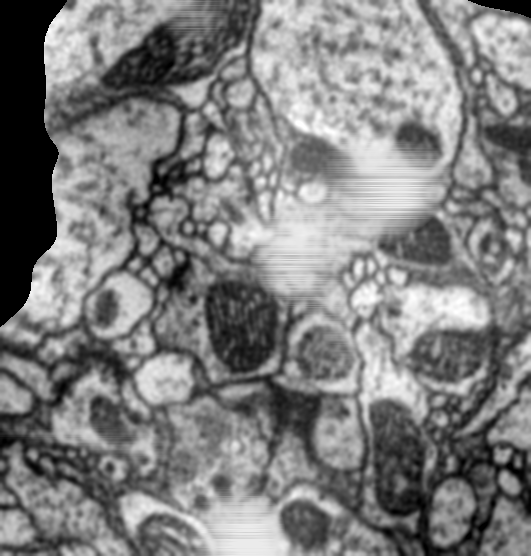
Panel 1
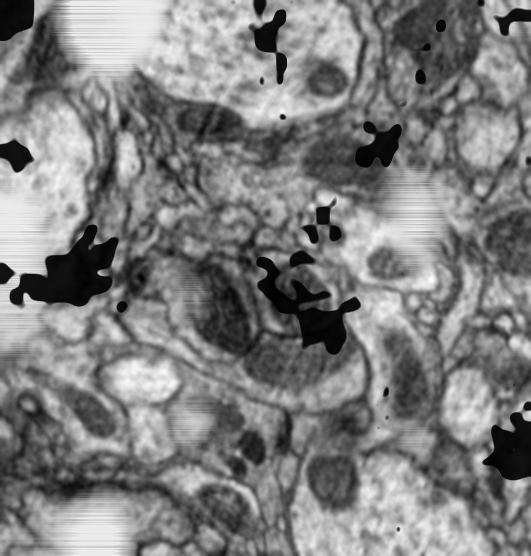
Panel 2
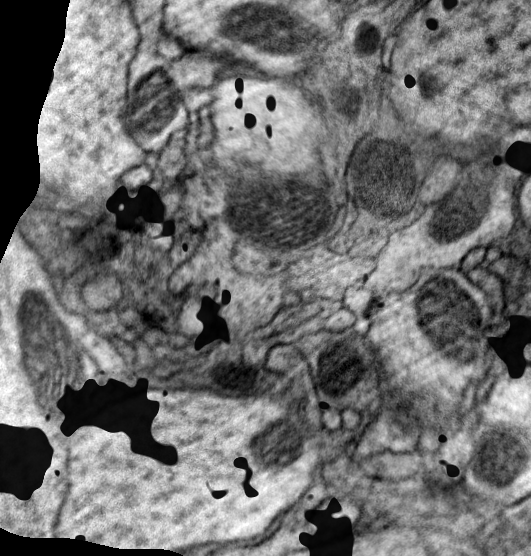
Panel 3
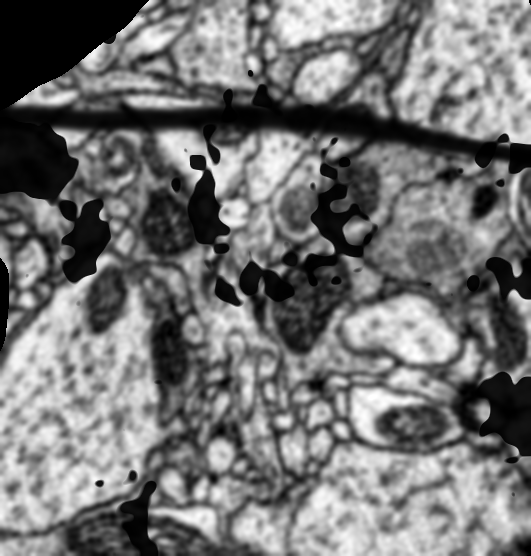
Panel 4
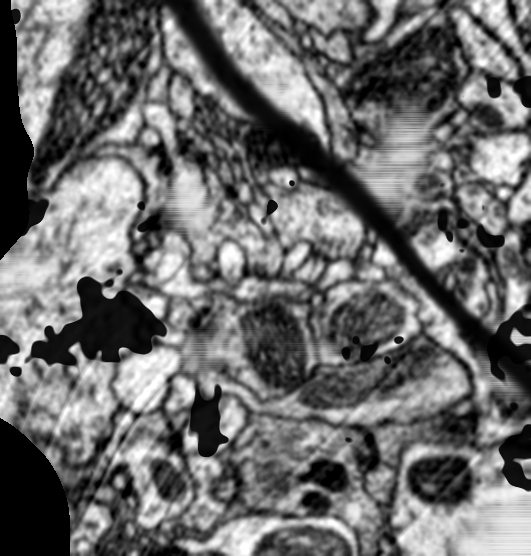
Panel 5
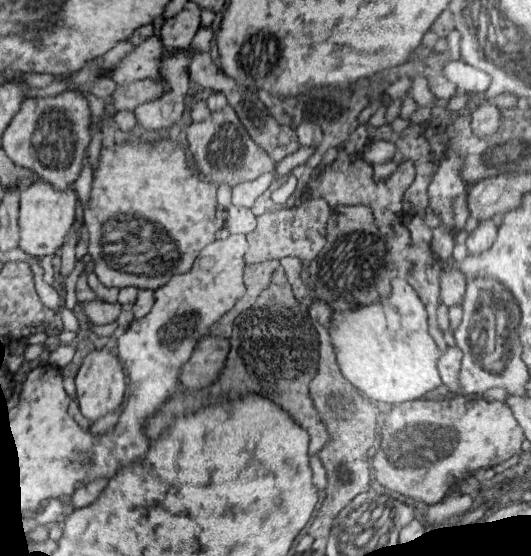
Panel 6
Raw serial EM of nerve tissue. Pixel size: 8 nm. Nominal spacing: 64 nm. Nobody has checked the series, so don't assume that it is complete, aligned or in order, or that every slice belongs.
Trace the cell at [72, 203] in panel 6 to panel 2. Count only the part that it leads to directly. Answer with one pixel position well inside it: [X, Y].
[486, 137]

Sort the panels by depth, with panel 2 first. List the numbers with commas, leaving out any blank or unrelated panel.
2, 5, 1, 4, 3, 6

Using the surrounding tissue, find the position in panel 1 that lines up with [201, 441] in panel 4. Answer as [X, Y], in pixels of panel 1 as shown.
[241, 140]

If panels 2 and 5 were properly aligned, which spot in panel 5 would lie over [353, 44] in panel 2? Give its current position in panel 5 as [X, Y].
[314, 103]

